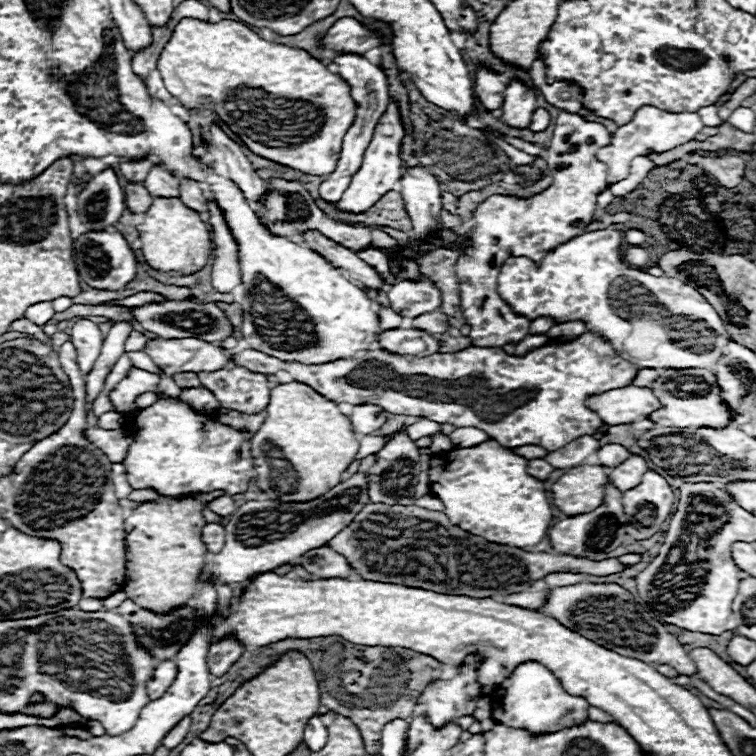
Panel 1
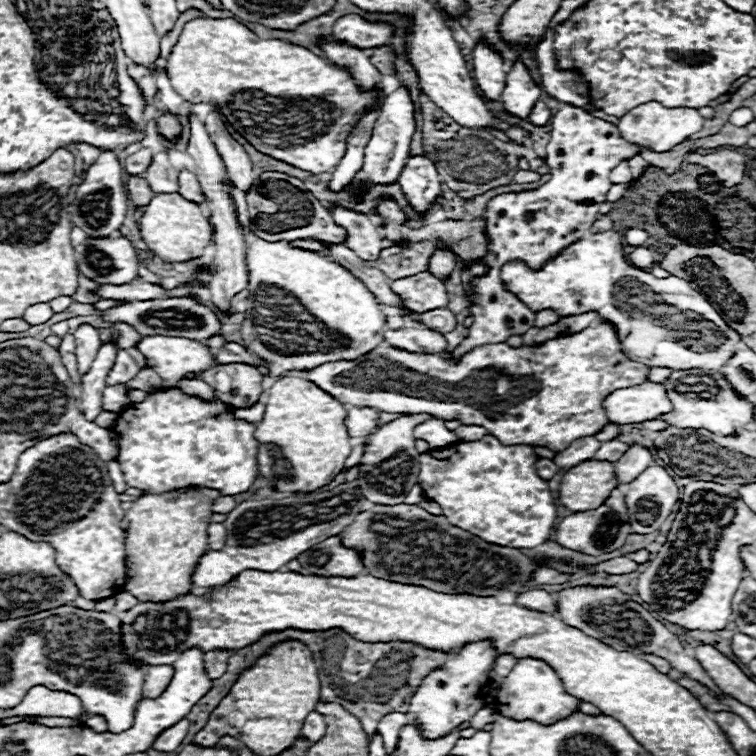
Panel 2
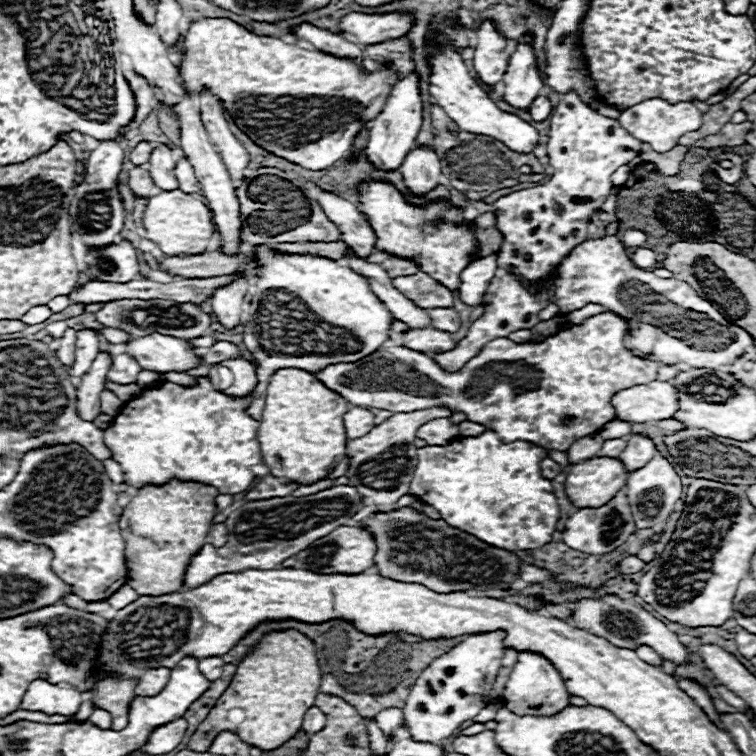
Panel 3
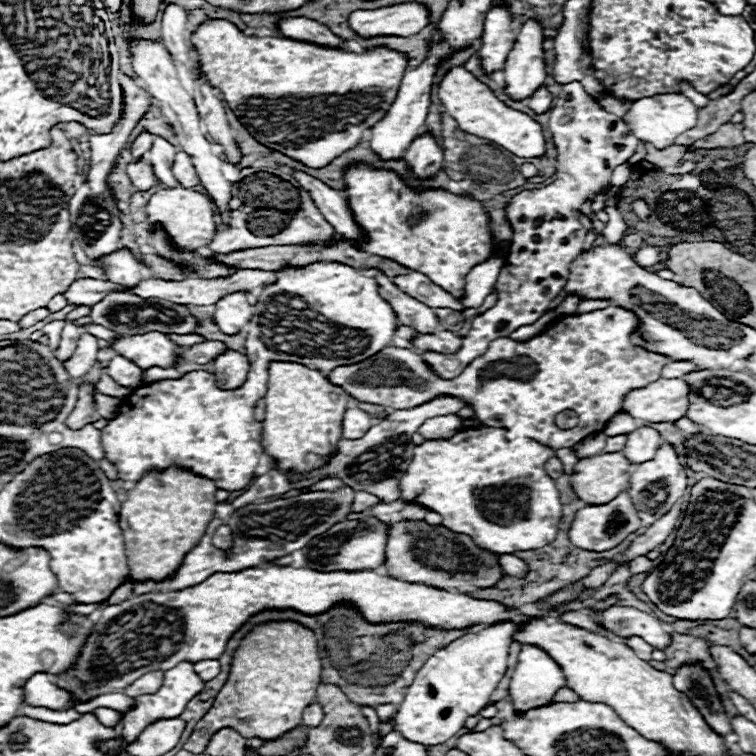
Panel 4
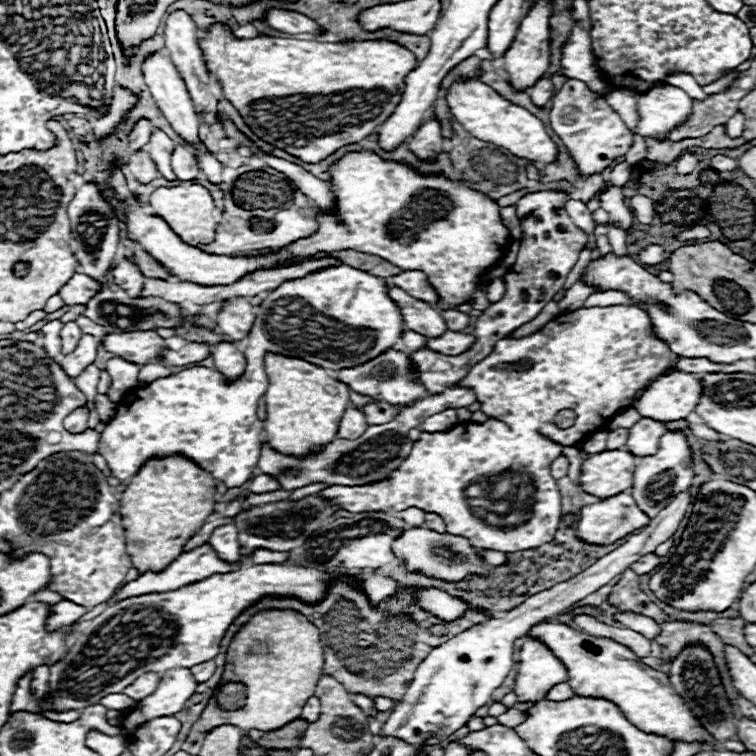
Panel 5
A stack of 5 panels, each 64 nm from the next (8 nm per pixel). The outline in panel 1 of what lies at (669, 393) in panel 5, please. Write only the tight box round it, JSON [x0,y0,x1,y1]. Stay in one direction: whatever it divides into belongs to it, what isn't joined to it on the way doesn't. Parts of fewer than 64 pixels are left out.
[586,386,660,426]

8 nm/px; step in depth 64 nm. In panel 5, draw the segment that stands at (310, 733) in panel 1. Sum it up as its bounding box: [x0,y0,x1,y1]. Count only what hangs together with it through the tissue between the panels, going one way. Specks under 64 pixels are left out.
[302,696,320,722]

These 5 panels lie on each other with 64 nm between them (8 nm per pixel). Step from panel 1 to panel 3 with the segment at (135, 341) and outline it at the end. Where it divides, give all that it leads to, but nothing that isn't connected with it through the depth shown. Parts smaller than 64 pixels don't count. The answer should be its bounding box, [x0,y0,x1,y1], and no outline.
[98,328,132,344]

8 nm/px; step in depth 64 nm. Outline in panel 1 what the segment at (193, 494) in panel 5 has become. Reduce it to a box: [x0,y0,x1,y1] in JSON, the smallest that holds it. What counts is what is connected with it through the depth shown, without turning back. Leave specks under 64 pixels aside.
[124,492,224,614]

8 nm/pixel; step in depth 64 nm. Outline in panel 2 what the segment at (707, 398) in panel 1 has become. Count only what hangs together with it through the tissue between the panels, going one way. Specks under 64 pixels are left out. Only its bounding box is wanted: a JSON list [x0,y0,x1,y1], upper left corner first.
[658,372,752,436]

